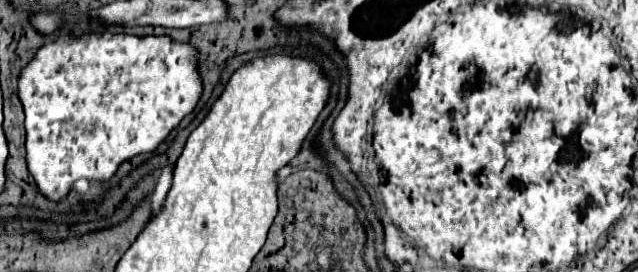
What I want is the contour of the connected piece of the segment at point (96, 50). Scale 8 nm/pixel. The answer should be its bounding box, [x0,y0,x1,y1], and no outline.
[18,31,202,203]

